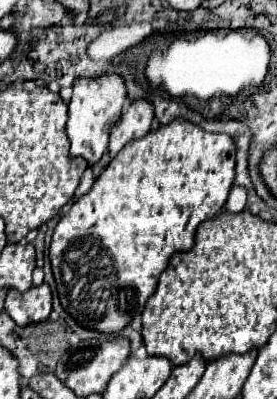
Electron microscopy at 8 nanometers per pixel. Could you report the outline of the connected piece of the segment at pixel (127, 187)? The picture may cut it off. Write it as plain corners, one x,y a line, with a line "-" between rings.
175,119
155,133
147,133
143,139
123,147
97,177
91,191
75,201
53,231
49,259
63,309
85,329
95,329
103,335
119,335
135,315
143,313
169,259
175,253
189,251
195,245
199,223
213,219
223,209
233,179
233,139
223,133
207,133
185,119

